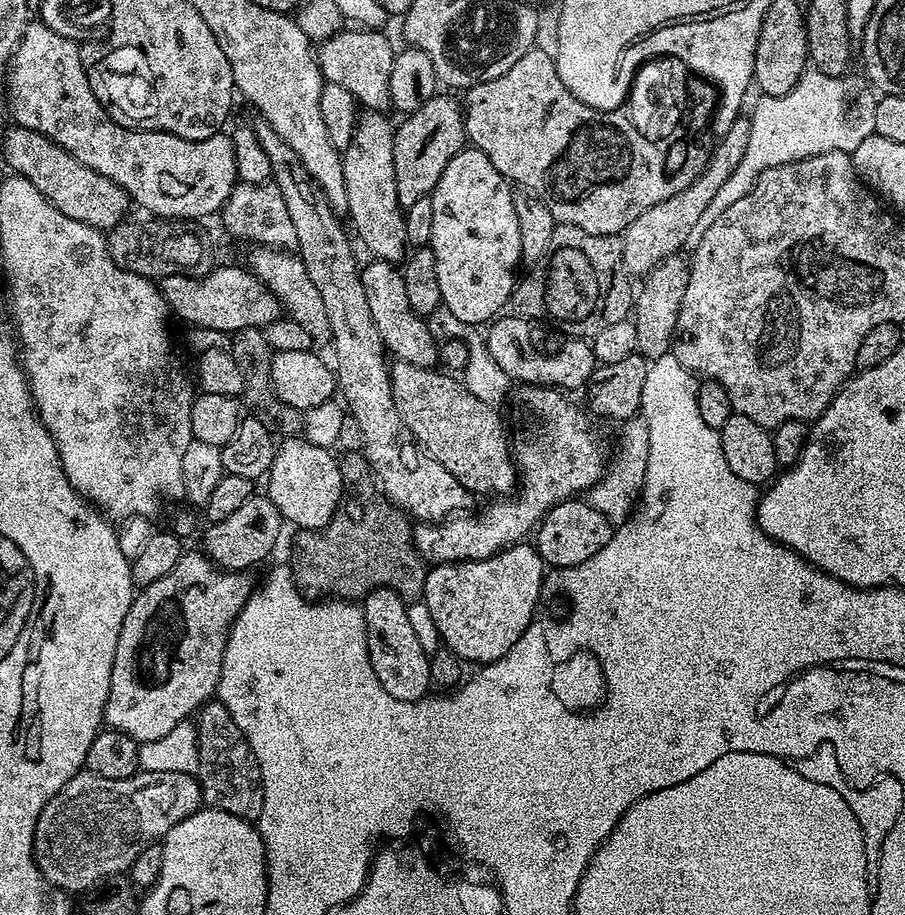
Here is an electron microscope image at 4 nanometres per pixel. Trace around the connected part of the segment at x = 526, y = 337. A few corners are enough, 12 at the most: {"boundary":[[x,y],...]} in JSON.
{"boundary":[[523,316],[487,325],[490,356],[512,382],[583,389],[598,363],[591,343],[557,352],[532,341]]}

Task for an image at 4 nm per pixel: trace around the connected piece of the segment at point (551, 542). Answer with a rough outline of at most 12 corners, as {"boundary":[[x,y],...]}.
{"boundary":[[584,498],[563,500],[535,529],[553,569],[577,568],[614,524]]}

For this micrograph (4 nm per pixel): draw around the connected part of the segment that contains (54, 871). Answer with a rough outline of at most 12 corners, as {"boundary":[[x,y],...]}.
{"boundary":[[82,770],[32,852],[69,894],[127,873],[202,807],[193,774]]}

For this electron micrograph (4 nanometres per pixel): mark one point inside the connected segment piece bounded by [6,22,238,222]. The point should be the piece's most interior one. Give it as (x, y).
(48, 92)

